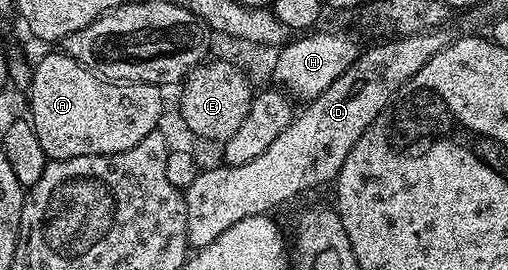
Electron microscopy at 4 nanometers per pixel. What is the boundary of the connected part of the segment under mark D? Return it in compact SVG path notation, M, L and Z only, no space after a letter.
M440 28L404 38L388 38L380 41L378 43L380 46L371 46L368 50L366 47L360 53L359 59L341 76L337 76L337 80L333 80L333 84L329 84L329 88L325 88L325 92L321 92L321 96L310 99L304 105L307 107L304 108L303 114L296 113L292 117L289 128L285 128L285 132L281 132L273 140L273 144L261 153L261 156L240 166L218 164L212 170L200 169L197 180L193 180L193 184L189 184L189 188L183 194L185 216L187 217L188 247L198 248L213 244L213 240L217 240L217 236L221 236L221 232L233 228L233 224L237 224L237 220L245 220L249 216L258 214L267 214L274 206L279 206L282 202L287 202L290 198L305 193L306 190L315 190L318 186L325 185L326 182L327 185L334 183L341 172L341 164L345 164L345 156L349 156L353 144L357 144L357 140L361 140L363 133L371 127L373 120L377 120L379 113L390 104L395 93L414 74L421 72L421 68L425 68L425 64L429 64L429 60L433 60L433 56L437 56L437 52L441 52L447 47L449 41L447 32L446 29Z

